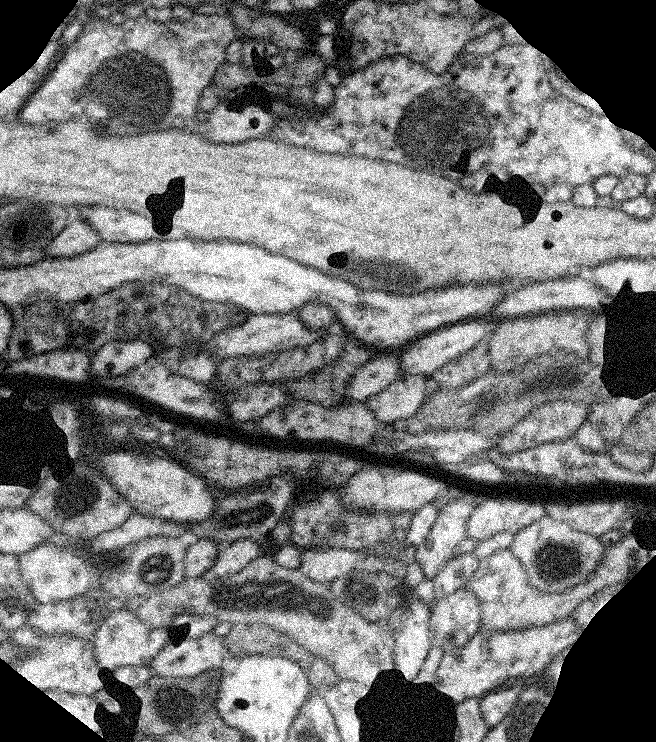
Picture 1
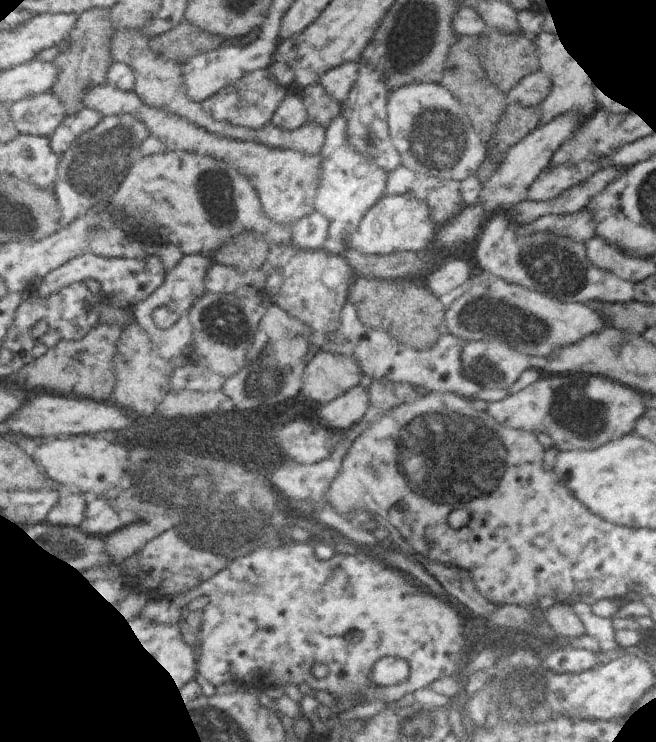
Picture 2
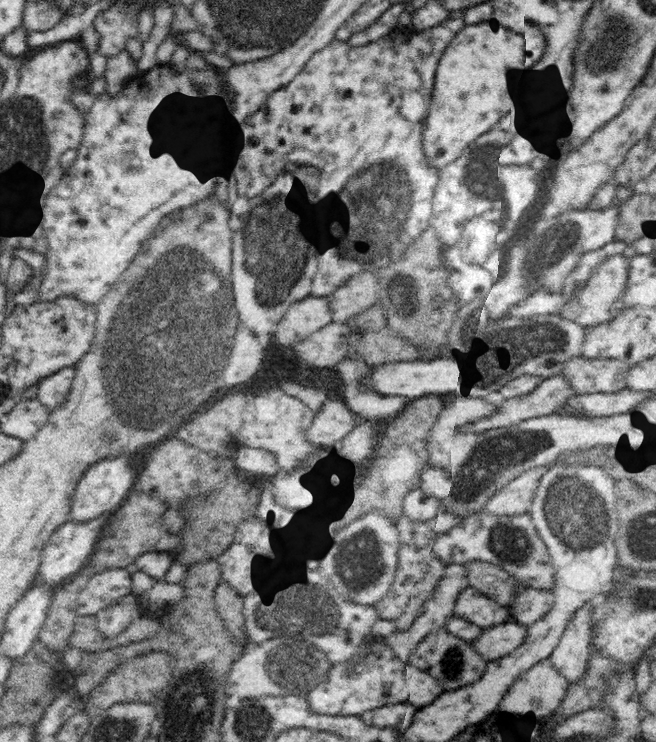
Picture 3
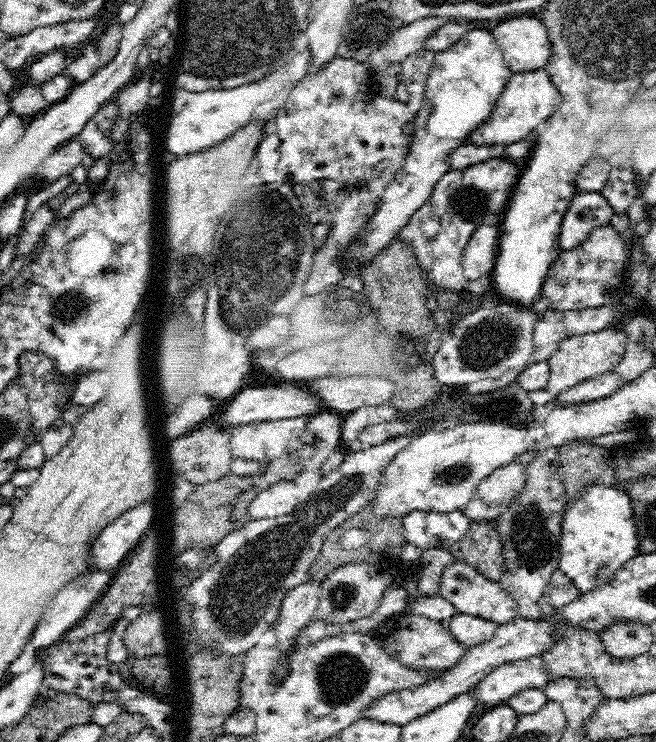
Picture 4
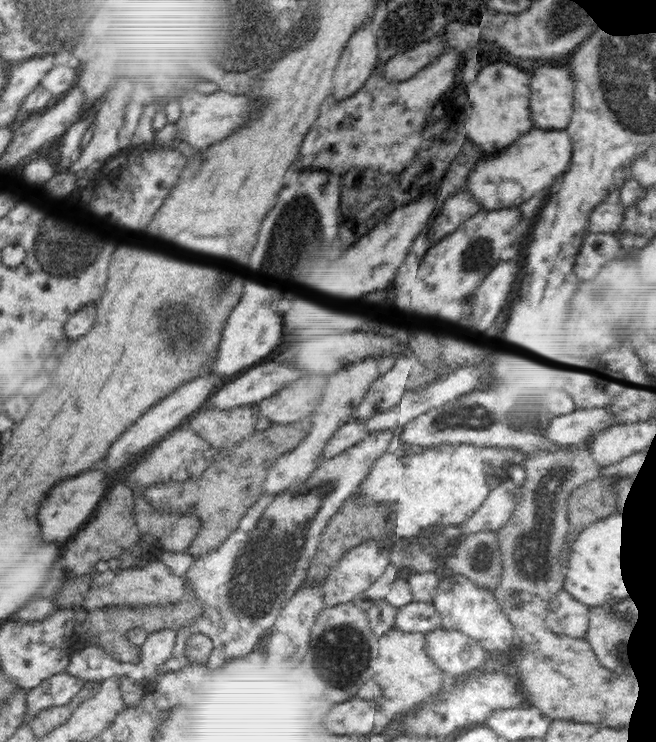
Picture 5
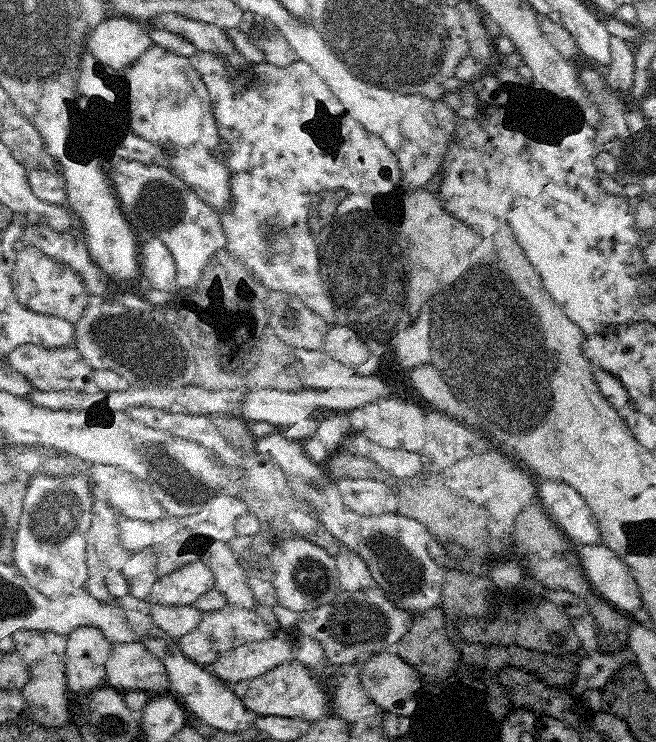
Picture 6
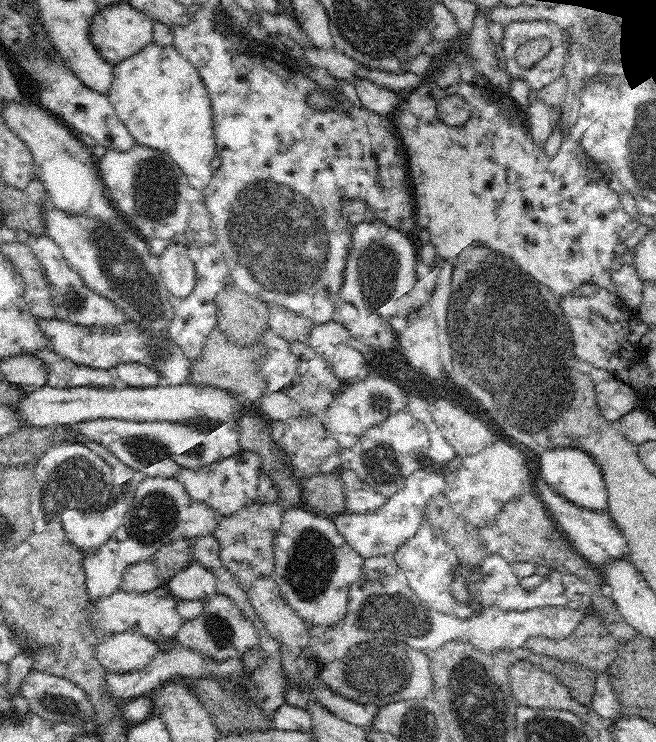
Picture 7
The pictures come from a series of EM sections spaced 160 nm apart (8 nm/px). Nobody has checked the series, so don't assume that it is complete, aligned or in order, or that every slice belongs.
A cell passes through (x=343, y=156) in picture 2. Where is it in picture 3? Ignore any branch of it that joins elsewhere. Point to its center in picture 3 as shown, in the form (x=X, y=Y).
(x=434, y=483)

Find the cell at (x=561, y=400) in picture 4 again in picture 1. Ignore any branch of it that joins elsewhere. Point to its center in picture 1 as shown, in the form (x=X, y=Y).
(x=237, y=554)

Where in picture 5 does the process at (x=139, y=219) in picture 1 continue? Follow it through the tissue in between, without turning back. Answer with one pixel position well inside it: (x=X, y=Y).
(x=360, y=56)

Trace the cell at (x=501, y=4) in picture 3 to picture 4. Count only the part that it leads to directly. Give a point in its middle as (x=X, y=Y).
(x=524, y=41)

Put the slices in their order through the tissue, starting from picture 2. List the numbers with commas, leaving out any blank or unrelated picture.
2, 7, 3, 6, 4, 5, 1

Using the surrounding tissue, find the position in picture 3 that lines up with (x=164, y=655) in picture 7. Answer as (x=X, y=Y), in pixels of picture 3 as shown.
(x=502, y=681)

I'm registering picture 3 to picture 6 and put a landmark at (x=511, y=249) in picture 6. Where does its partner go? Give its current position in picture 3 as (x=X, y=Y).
(x=157, y=241)

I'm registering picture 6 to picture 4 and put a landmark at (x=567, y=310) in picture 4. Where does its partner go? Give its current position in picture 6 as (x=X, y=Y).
(x=66, y=319)

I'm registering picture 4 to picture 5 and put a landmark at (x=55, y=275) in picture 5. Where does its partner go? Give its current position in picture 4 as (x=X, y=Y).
(x=67, y=341)

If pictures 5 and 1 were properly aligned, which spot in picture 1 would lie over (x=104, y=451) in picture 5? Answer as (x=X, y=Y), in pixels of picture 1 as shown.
(x=562, y=281)

